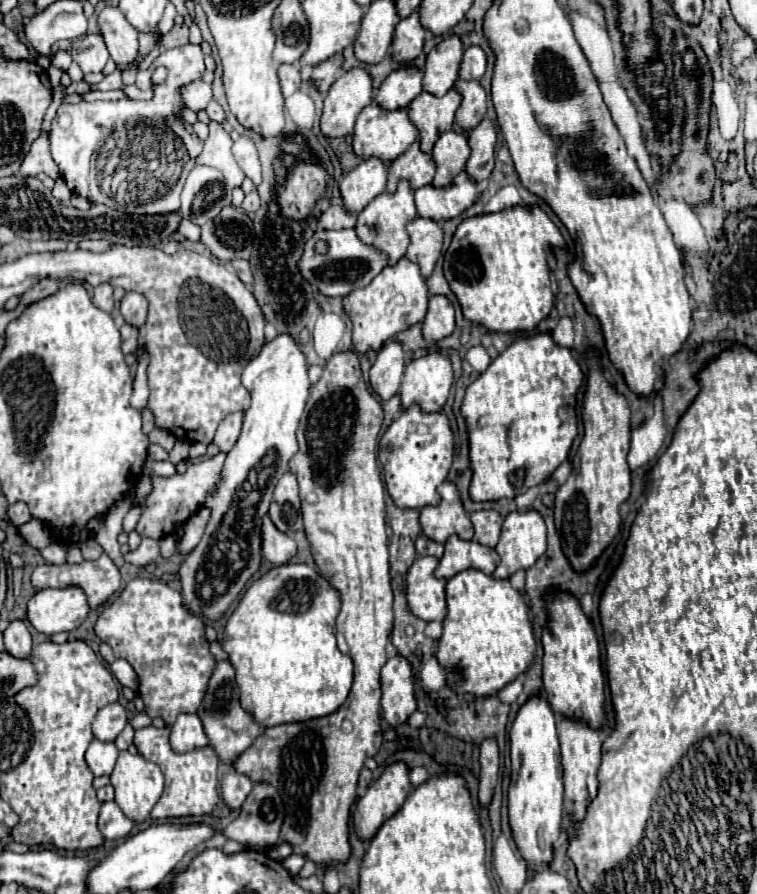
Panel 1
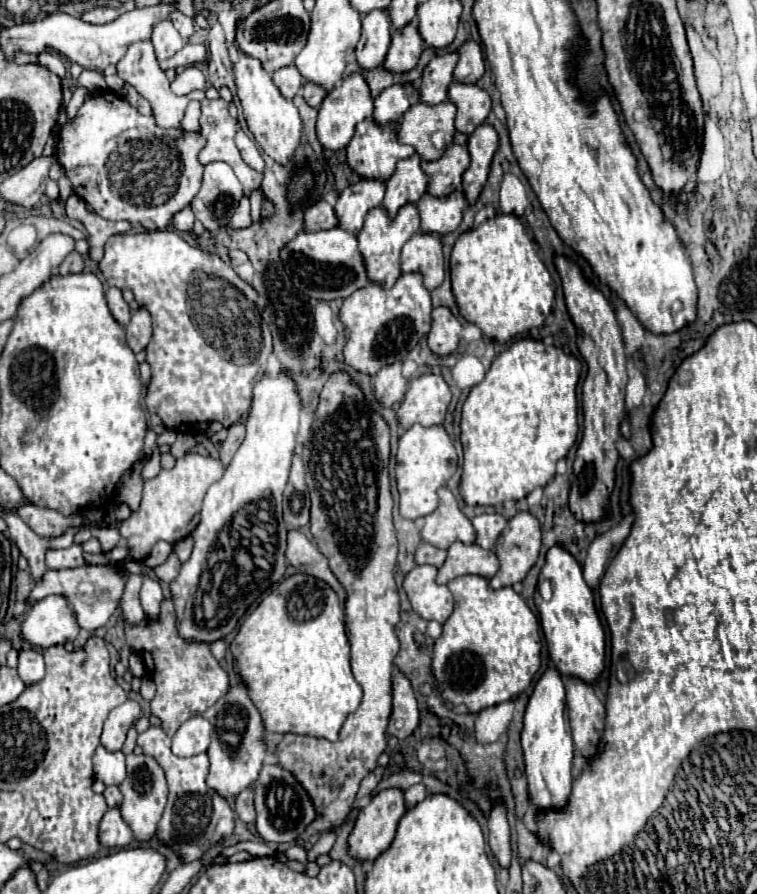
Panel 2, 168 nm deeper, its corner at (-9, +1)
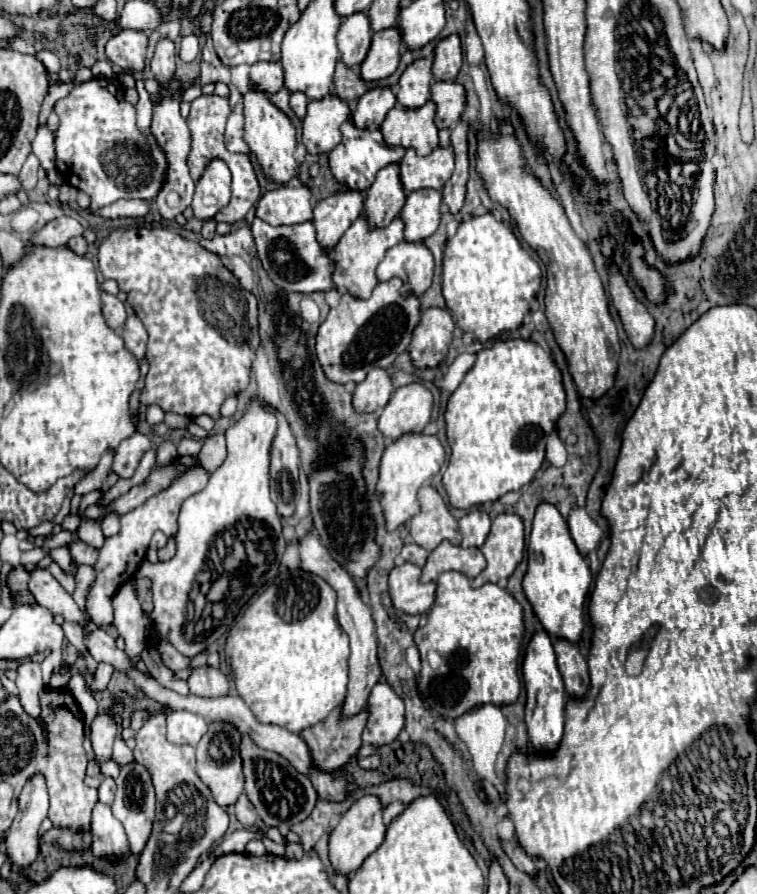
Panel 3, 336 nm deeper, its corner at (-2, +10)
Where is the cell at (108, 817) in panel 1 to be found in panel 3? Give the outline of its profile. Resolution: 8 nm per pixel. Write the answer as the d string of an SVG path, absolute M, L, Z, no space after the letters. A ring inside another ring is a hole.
M96 803L90 821L92 853L98 857L120 857L128 853L128 839L120 821L114 819L112 811L104 803Z

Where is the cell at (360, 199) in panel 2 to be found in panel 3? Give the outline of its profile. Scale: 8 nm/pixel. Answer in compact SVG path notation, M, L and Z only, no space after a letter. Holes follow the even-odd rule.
M348 189L338 191L326 199L322 199L314 209L314 225L320 237L320 245L332 249L344 231L356 221L356 217L364 209L364 191Z

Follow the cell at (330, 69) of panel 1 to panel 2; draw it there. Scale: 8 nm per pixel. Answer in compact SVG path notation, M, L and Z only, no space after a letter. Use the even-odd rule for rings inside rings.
M305 84L303 86L303 98L311 108L317 108L321 104L321 100L325 98L325 90L321 86L315 86L315 84Z

